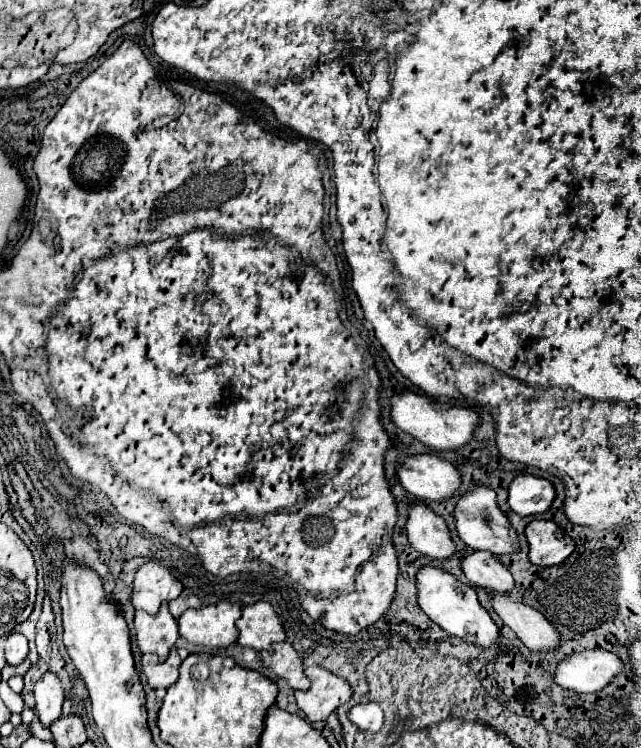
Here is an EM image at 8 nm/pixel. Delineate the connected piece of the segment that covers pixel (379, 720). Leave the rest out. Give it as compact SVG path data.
M363 700L355 704L349 710L349 718L355 726L359 726L359 730L367 730L367 732L379 732L379 728L383 726L383 710L371 700Z

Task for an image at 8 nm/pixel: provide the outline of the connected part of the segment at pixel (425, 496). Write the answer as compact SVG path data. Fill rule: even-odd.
M437 454L405 456L395 470L399 484L425 504L453 498L461 484L457 468Z

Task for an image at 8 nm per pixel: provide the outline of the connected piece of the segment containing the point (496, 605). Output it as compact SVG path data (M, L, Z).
M493 592L491 606L505 626L533 652L547 652L559 644L559 632L535 608L511 600L507 592Z

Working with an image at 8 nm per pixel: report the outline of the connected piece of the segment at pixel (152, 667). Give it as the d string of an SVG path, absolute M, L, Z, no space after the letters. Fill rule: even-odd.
M173 648L165 662L159 662L157 654L143 654L141 666L143 666L143 674L147 676L147 682L151 688L169 688L179 676L181 658L177 650Z

